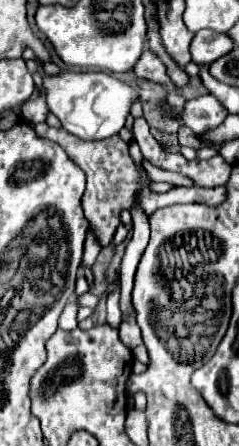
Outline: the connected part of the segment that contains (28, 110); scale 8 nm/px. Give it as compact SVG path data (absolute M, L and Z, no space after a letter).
M41 90L41 96L39 96L37 100L29 100L27 104L21 106L21 118L23 118L25 122L29 122L31 126L43 122L45 116L47 116L47 112L49 112L49 110L47 110L47 104L45 104L43 90Z

